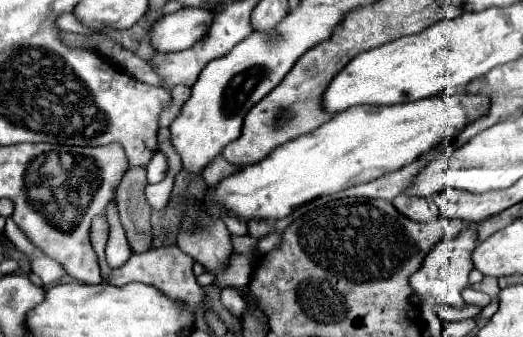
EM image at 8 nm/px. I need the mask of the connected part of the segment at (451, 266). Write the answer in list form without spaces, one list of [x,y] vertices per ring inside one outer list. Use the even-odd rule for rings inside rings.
[[[469,231],[461,233],[457,239],[443,239],[441,243],[437,243],[435,249],[425,257],[421,269],[417,273],[413,273],[413,277],[409,279],[413,291],[431,305],[441,303],[441,305],[451,305],[451,307],[463,309],[465,301],[463,301],[461,293],[463,293],[463,289],[469,287],[467,277],[473,269],[471,261],[469,261],[469,253],[473,251],[473,245],[475,245],[475,237]]]

